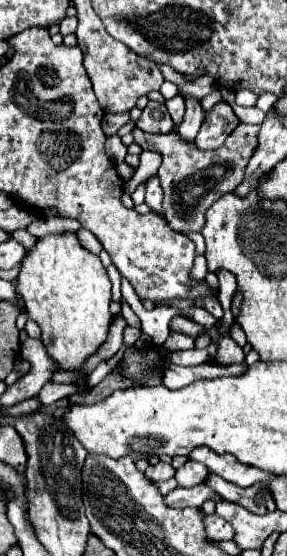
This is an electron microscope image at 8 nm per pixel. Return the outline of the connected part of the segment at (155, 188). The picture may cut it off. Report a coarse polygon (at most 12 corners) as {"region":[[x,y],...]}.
{"region":[[151,176],[145,184],[145,202],[151,210],[163,214],[163,190],[159,176]]}

